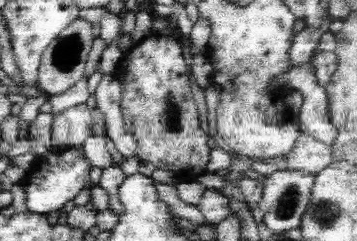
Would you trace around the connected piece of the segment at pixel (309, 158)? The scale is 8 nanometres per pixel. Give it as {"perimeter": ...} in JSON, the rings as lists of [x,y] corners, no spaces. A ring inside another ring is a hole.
{"perimeter":[[[302,134],[294,146],[294,150],[285,157],[288,170],[310,171],[312,174],[328,168],[332,160],[332,149],[322,142]]]}

